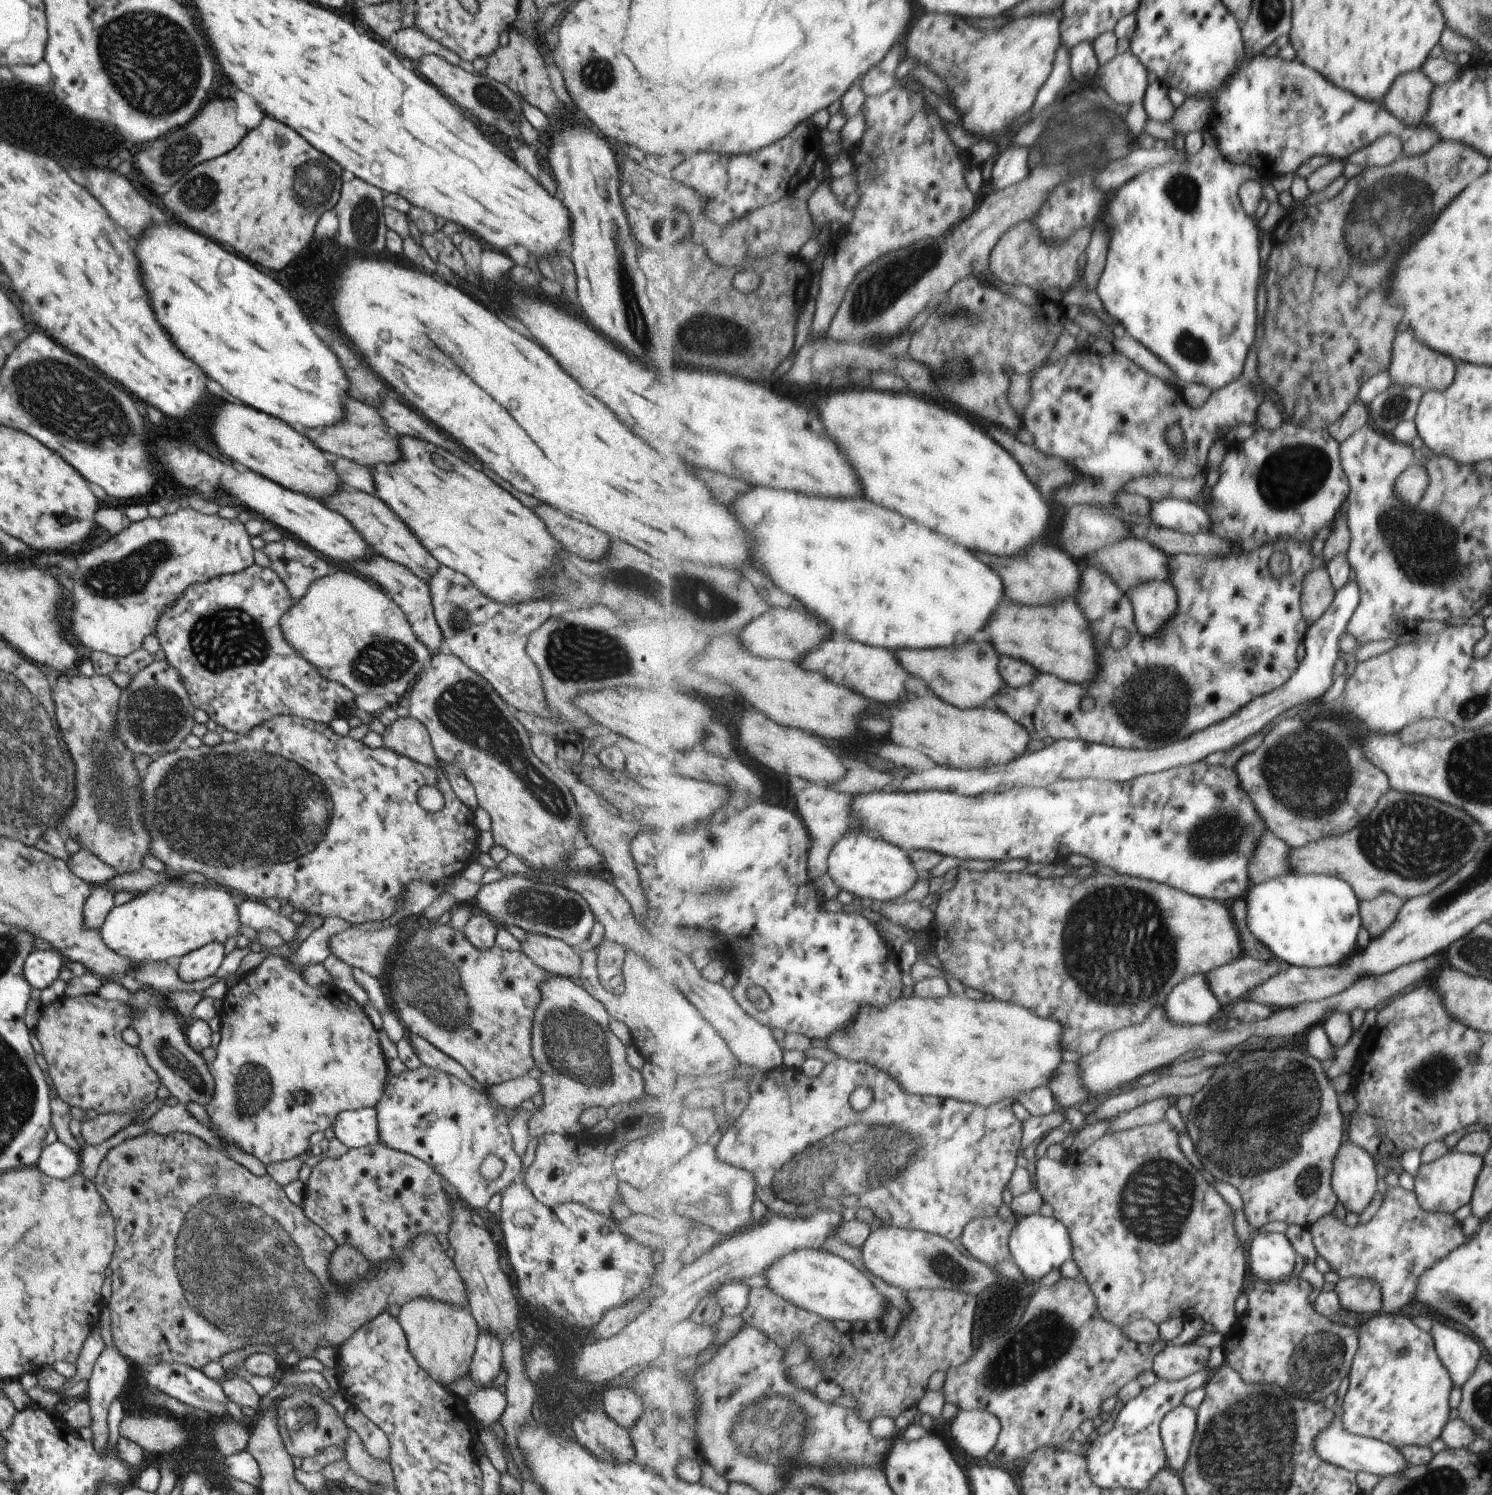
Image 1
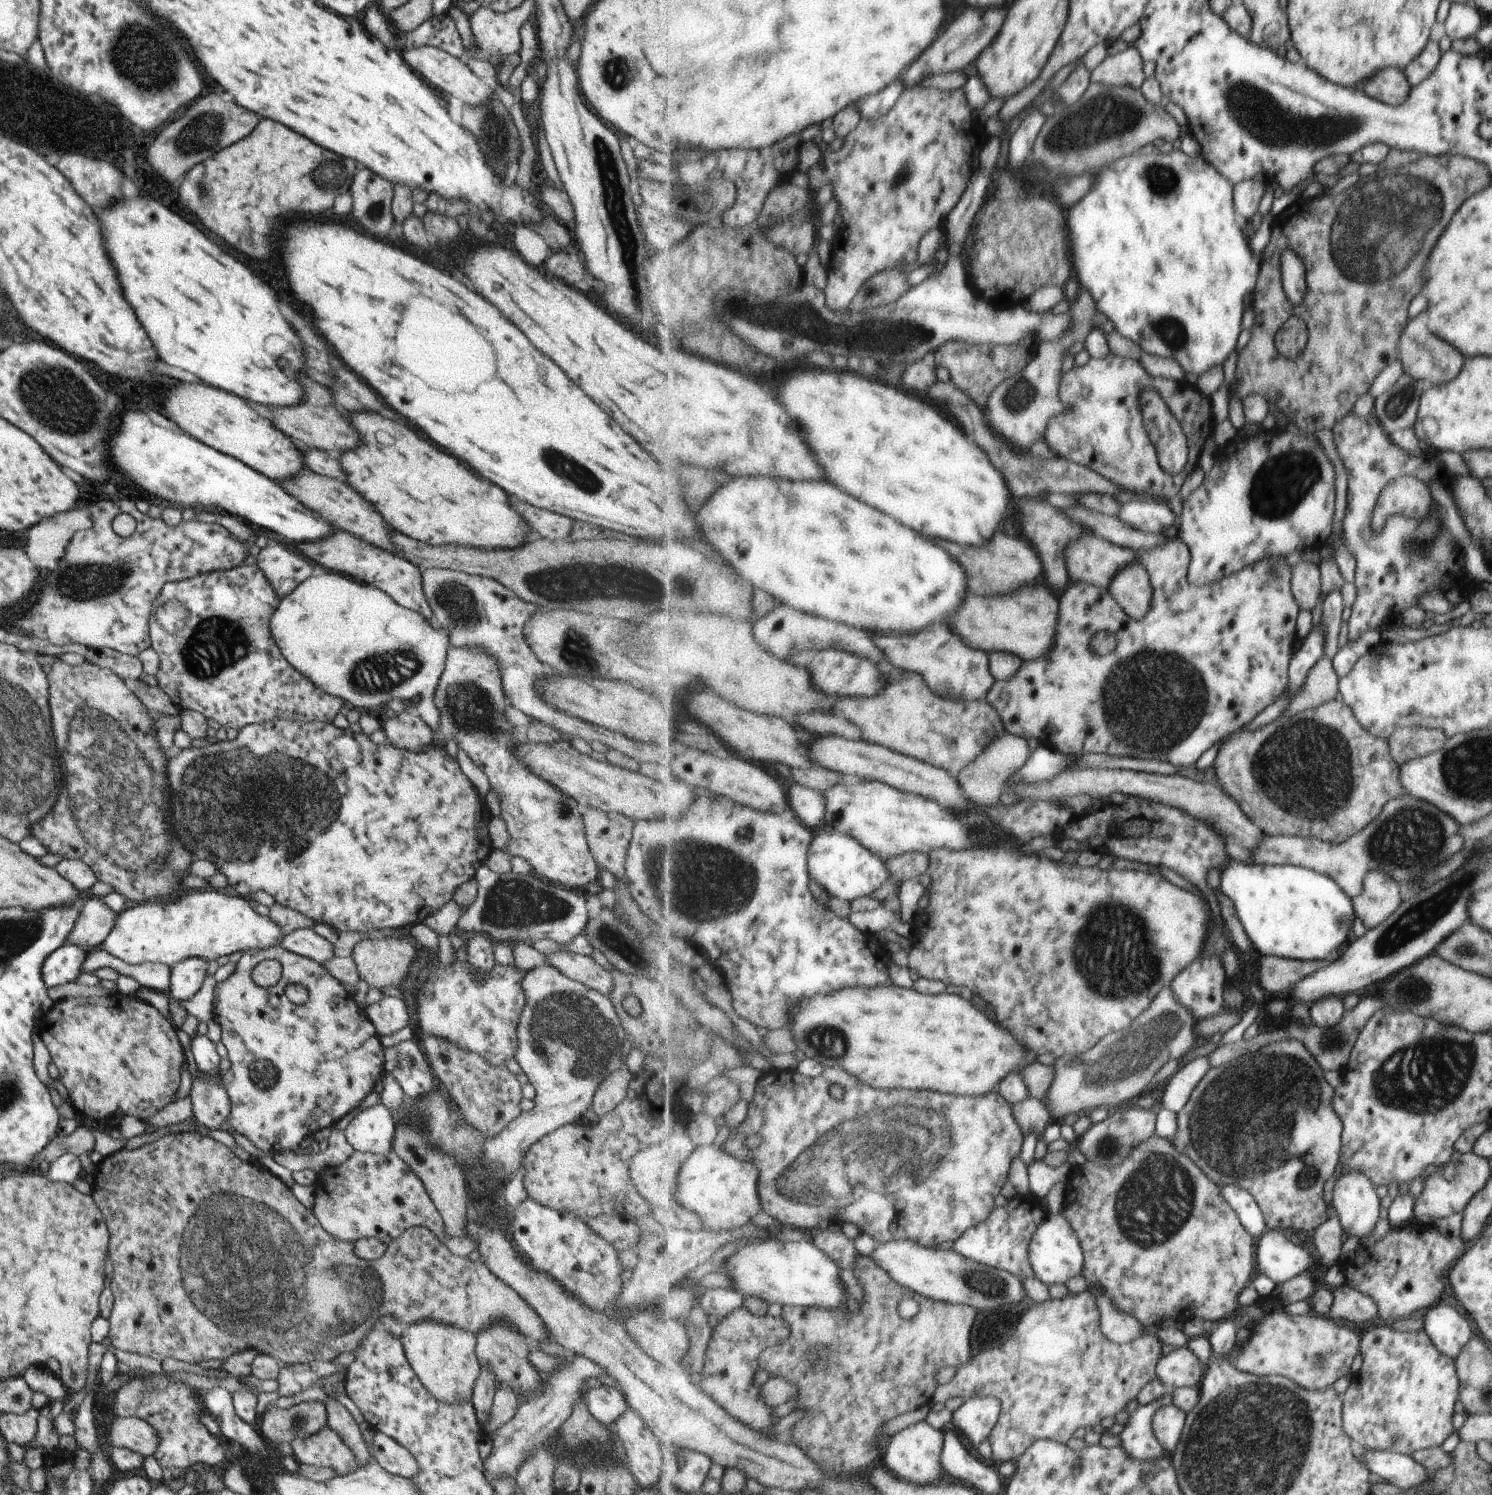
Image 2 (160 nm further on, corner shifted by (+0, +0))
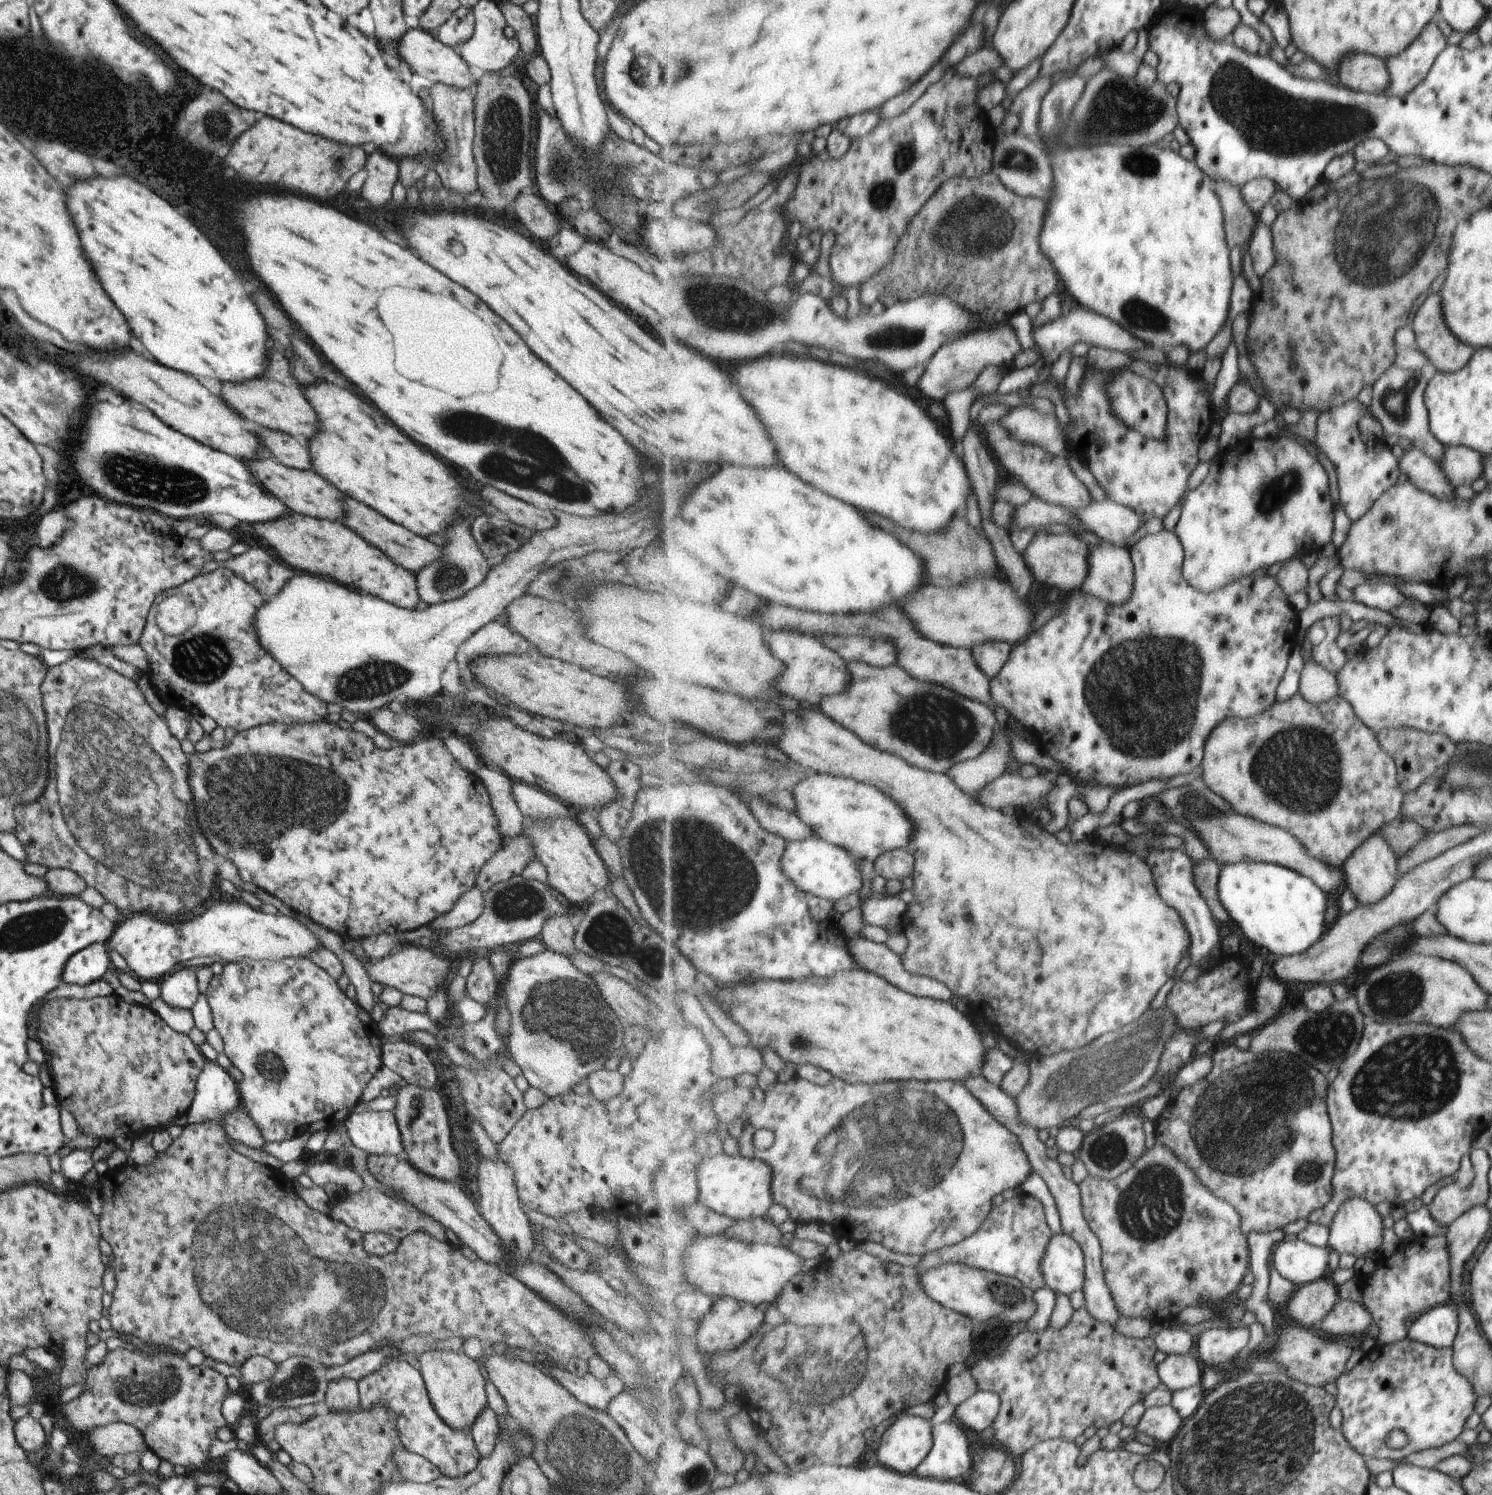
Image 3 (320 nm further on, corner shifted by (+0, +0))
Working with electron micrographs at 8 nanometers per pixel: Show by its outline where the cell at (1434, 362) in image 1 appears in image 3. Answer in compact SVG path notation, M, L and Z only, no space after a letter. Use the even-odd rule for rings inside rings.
M1430 294L1418 308L1412 325L1410 326L1416 334L1416 347L1425 354L1438 372L1454 374L1470 363L1470 356L1475 355L1474 348L1470 344L1464 344L1448 328L1444 322L1442 300L1438 294Z

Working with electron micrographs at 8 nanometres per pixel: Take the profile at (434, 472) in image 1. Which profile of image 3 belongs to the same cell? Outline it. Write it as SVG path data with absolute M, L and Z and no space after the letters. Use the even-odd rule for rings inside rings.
M324 380L300 388L320 420L318 432L305 441L312 458L312 471L346 497L424 538L446 532L454 520L471 520L474 508L482 510L482 514L491 509L478 492L470 494L472 502L469 502L460 484L438 458L406 438L396 426L390 426L378 410L362 402L356 394Z

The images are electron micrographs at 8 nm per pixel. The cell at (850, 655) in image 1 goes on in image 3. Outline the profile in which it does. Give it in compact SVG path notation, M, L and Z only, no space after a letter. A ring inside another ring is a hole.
M767 628L765 634L772 653L788 666L778 682L778 690L788 698L794 696L797 700L816 705L816 702L822 702L822 696L842 694L852 686L854 676L850 672L850 663L823 641L797 631Z

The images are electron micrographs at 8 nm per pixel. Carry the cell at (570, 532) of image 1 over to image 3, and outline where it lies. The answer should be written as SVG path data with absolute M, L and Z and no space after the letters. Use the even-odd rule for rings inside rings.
M492 486L482 488L479 492L484 502L490 504L491 509L502 512L509 522L517 526L524 526L532 532L544 532L556 528L556 516L550 511L538 509L518 498L512 498Z

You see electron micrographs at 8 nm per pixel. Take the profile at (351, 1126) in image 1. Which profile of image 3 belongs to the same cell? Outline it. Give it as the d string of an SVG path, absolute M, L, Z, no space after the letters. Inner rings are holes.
M354 1112L343 1124L354 1146L368 1155L403 1157L402 1138L393 1112Z

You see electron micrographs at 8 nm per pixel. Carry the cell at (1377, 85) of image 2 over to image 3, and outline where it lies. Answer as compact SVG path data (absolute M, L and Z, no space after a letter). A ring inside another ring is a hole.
M1348 54L1338 64L1339 85L1364 93L1382 95L1392 84L1384 60L1368 54Z

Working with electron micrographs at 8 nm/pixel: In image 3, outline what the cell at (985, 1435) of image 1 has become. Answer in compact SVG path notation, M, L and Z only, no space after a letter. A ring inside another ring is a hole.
M979 1391L957 1408L958 1419L978 1435L993 1427L1002 1410L1002 1398L998 1392Z

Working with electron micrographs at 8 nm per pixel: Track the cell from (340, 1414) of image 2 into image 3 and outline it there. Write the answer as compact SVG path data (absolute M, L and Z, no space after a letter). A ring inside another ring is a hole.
M340 1378L340 1380L330 1382L324 1403L326 1403L329 1412L356 1412L356 1410L360 1410L358 1381Z

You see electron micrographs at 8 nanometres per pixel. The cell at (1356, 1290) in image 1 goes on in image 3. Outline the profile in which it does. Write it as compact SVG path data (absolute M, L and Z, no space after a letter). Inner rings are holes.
M1340 1300L1323 1324L1329 1336L1356 1336L1366 1334L1372 1324L1370 1312L1353 1300Z

